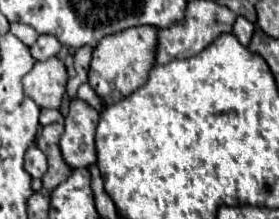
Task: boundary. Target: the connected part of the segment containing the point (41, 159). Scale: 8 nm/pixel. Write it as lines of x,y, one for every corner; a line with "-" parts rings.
32,145
32,147
26,151
26,155
24,155
24,169
26,169
32,177
36,177
36,179
40,179
40,177
46,173
46,169
48,169
46,155
44,155
36,145

